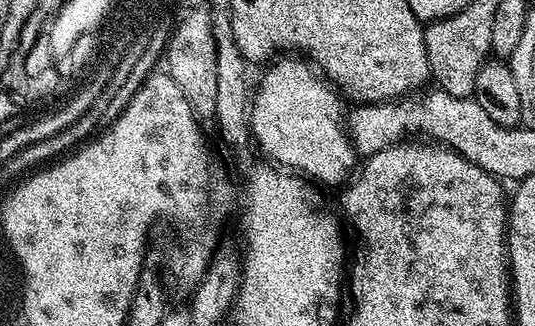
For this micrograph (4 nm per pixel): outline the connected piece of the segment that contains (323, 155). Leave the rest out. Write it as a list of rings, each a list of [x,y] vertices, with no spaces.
[[[301,56],[278,57],[264,70],[261,83],[258,86],[256,83],[249,112],[255,146],[278,168],[300,174],[314,183],[340,187],[359,162],[358,152],[349,139],[347,107],[342,95]]]

